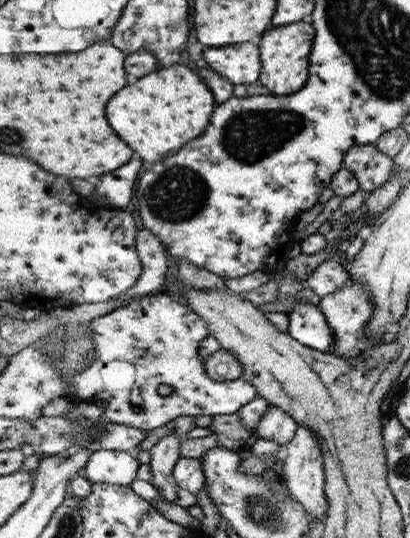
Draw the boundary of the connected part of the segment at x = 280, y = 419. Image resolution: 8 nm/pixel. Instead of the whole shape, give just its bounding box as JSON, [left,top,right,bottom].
[256,405,299,446]

